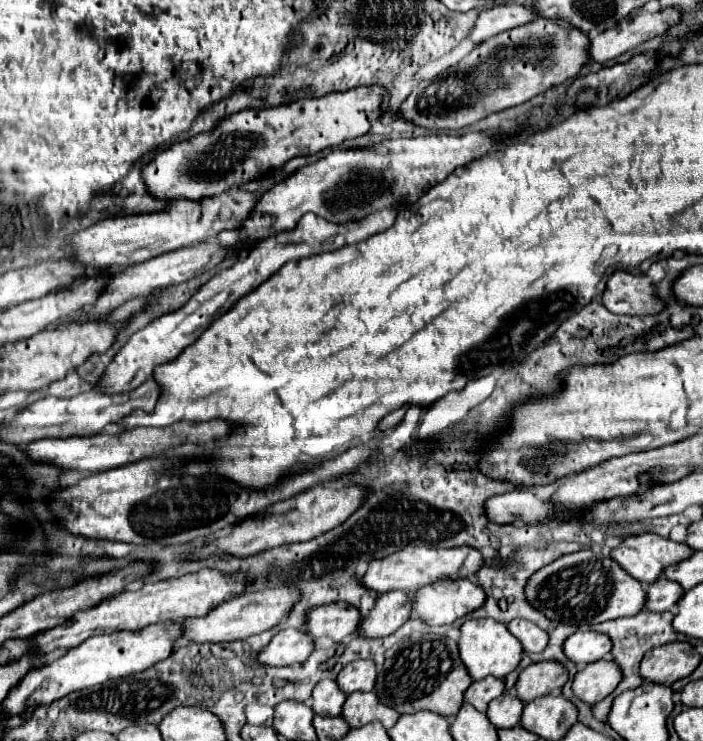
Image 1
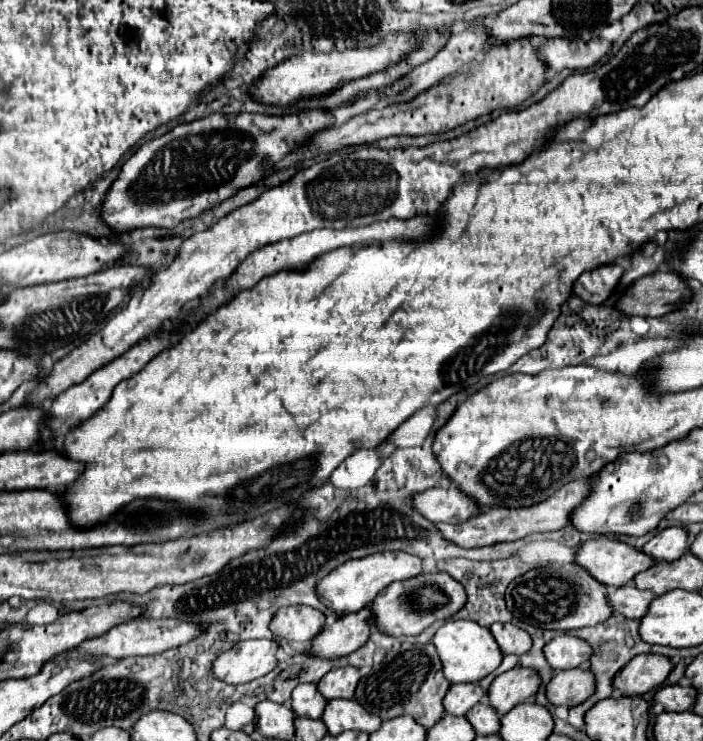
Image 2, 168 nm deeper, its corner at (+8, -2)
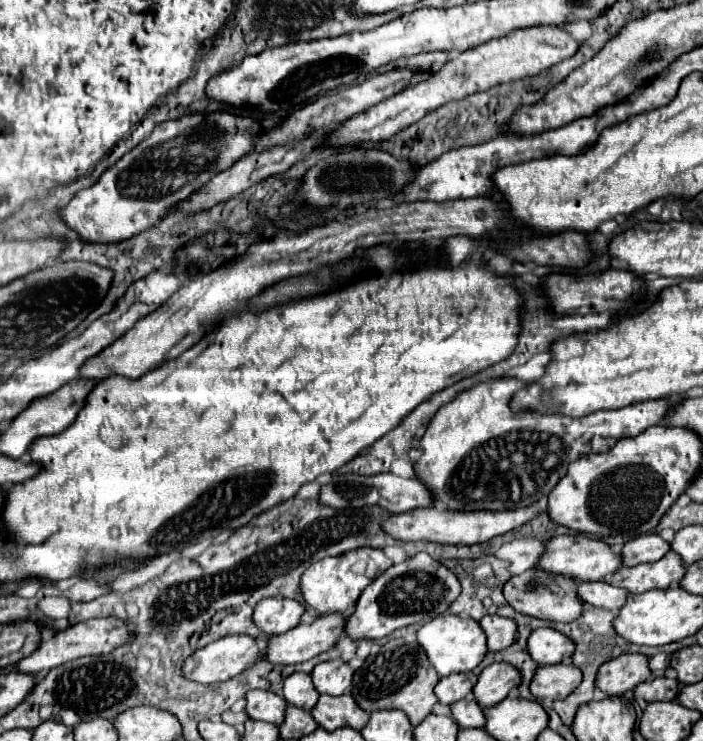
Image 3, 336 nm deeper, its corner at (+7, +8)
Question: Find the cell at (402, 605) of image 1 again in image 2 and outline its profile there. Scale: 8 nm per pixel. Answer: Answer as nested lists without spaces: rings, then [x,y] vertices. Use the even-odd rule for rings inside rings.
[[[369,607],[357,613],[347,613],[337,623],[325,627],[317,639],[313,639],[311,651],[321,657],[349,655],[367,643],[373,629],[375,625]]]

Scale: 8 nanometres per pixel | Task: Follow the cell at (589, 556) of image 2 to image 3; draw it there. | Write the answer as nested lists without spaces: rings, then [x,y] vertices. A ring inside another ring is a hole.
[[[580,533],[552,537],[546,543],[544,553],[540,555],[540,559],[536,563],[536,569],[542,569],[542,571],[552,573],[552,575],[562,575],[562,577],[574,579],[578,583],[604,581],[606,577],[610,577],[610,573],[616,573],[618,567],[620,567],[618,565],[618,553],[614,553],[606,543],[596,541],[588,535],[580,535]]]

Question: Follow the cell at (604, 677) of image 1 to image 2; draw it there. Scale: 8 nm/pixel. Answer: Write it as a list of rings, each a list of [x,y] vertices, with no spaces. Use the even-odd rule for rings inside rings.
[[[567,669],[559,671],[547,685],[547,699],[553,705],[575,707],[587,701],[595,693],[597,681],[591,669]]]

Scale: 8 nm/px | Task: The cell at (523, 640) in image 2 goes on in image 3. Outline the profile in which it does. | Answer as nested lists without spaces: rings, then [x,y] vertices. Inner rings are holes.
[[[486,615],[480,619],[480,627],[482,631],[486,631],[488,651],[502,651],[516,639],[516,623],[508,617]]]

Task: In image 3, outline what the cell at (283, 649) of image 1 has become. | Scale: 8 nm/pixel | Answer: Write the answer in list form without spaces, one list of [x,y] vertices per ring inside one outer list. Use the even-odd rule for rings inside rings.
[[[228,635],[222,637],[198,651],[194,651],[182,665],[182,677],[188,681],[196,681],[202,685],[212,685],[212,683],[220,683],[220,681],[228,681],[230,677],[242,673],[250,663],[258,661],[262,657],[260,647],[256,645],[256,641],[252,637],[246,635]]]

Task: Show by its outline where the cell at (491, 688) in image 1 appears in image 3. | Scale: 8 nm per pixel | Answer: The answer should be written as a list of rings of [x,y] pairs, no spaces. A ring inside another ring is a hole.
[[[454,673],[454,675],[442,677],[438,681],[438,685],[434,687],[434,693],[436,693],[436,697],[438,697],[440,703],[450,705],[450,703],[460,701],[462,697],[470,695],[472,687],[474,687],[474,683],[468,677],[468,673]]]

